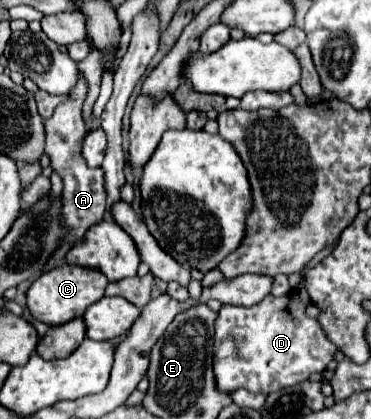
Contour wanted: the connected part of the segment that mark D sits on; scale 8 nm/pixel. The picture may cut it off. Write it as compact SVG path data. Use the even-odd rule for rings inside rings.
M290 290L286 296L270 294L250 308L222 306L216 318L214 340L214 374L218 388L222 392L246 388L250 392L270 394L294 386L310 378L310 374L324 372L338 348L328 340L318 320L306 316L306 306L296 290Z

